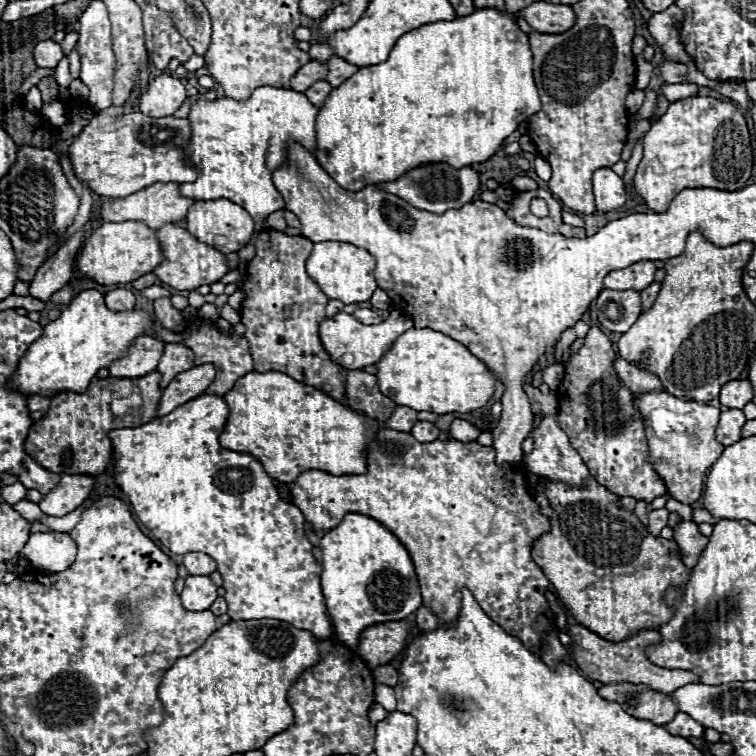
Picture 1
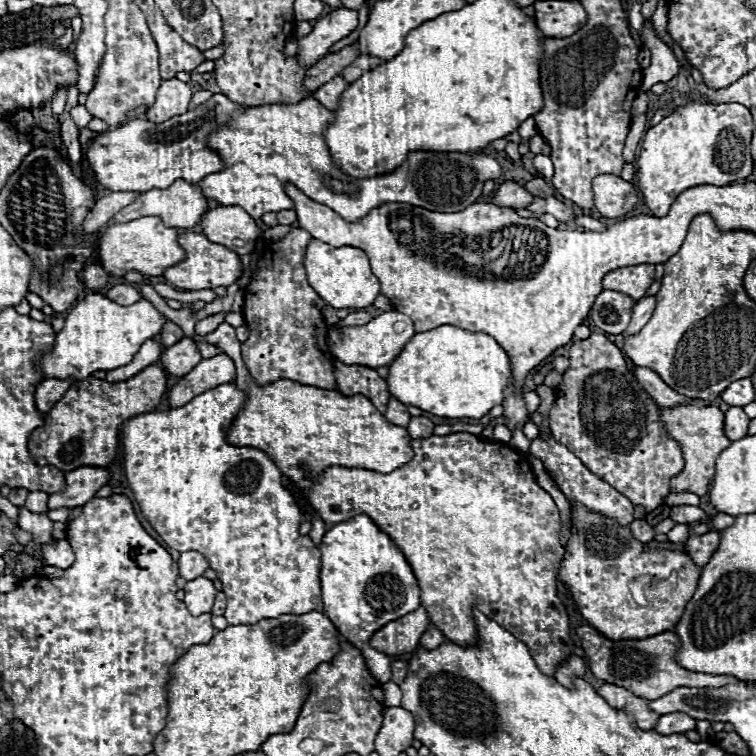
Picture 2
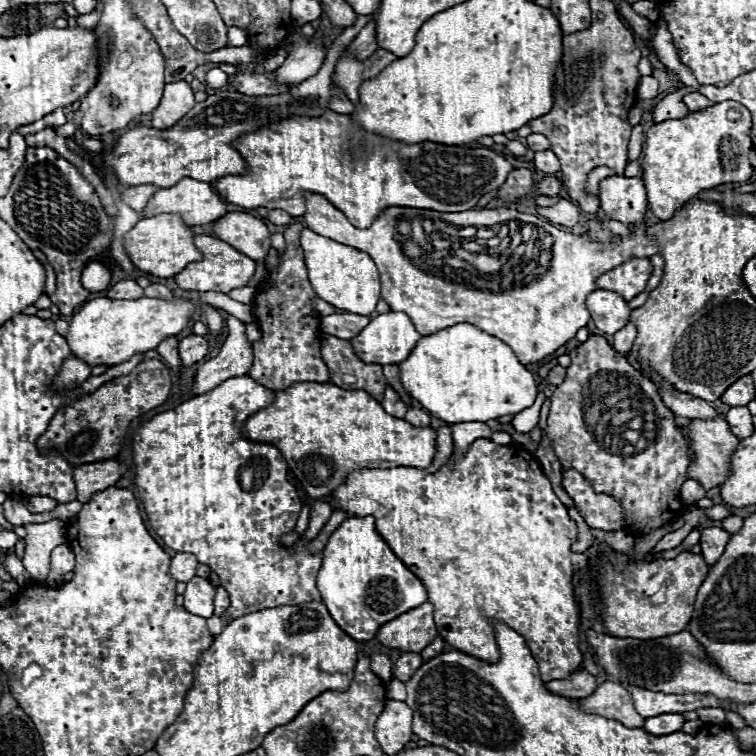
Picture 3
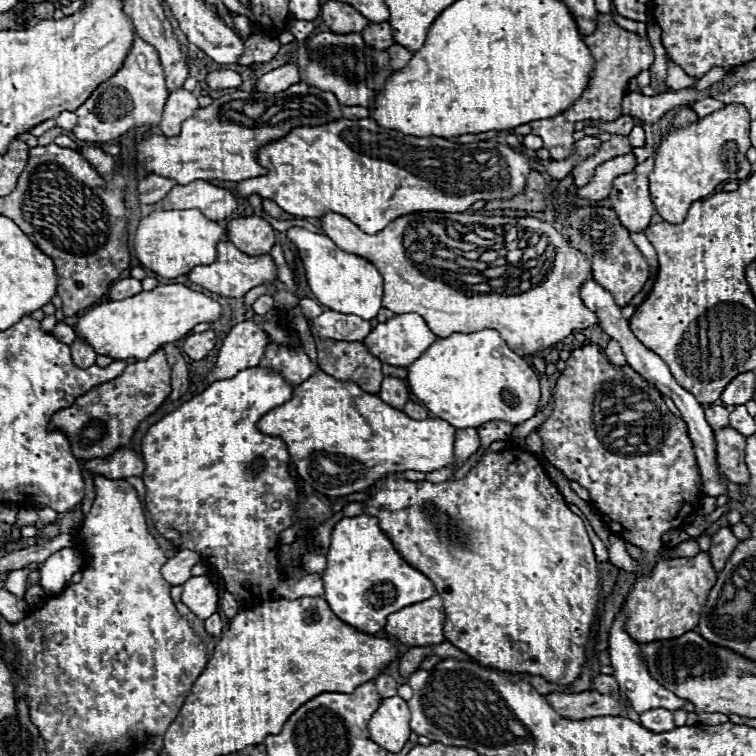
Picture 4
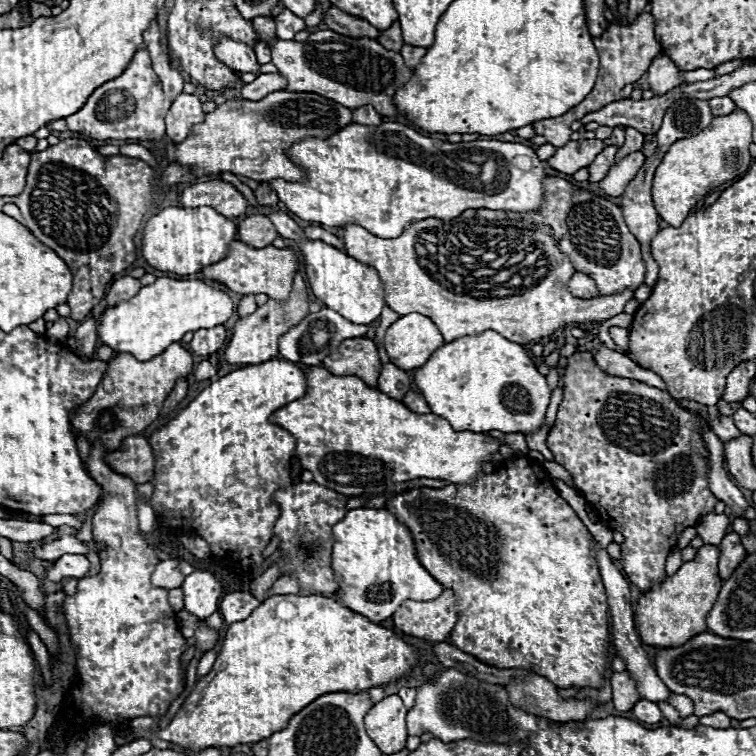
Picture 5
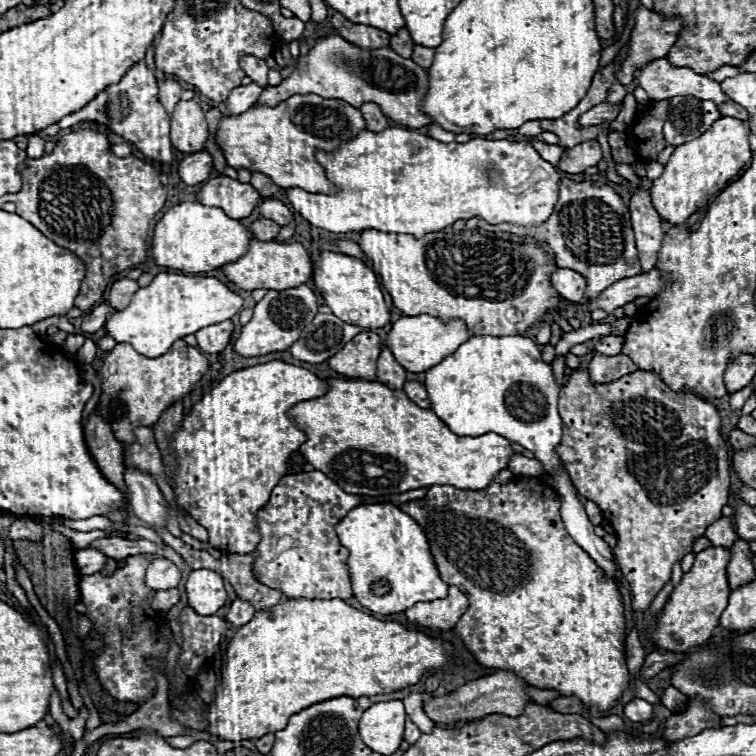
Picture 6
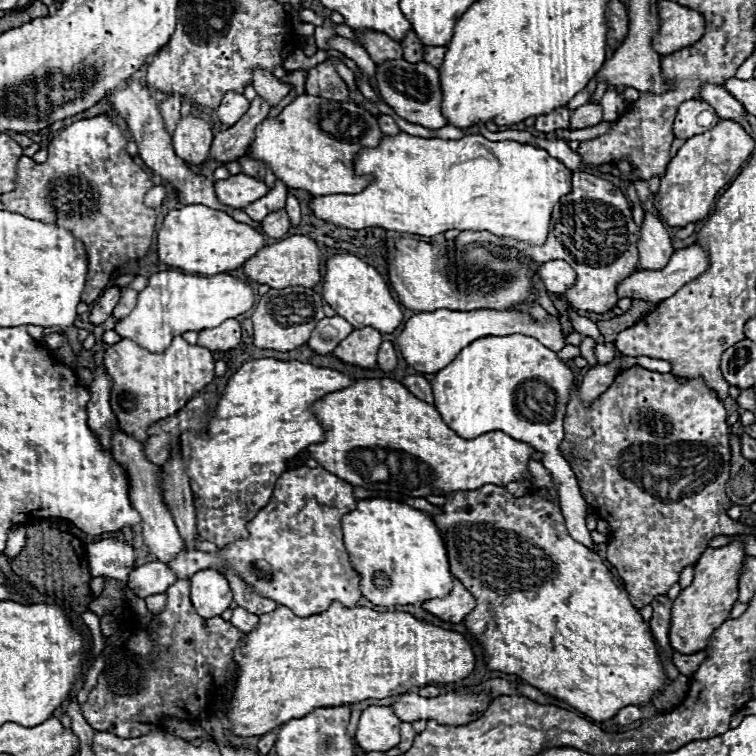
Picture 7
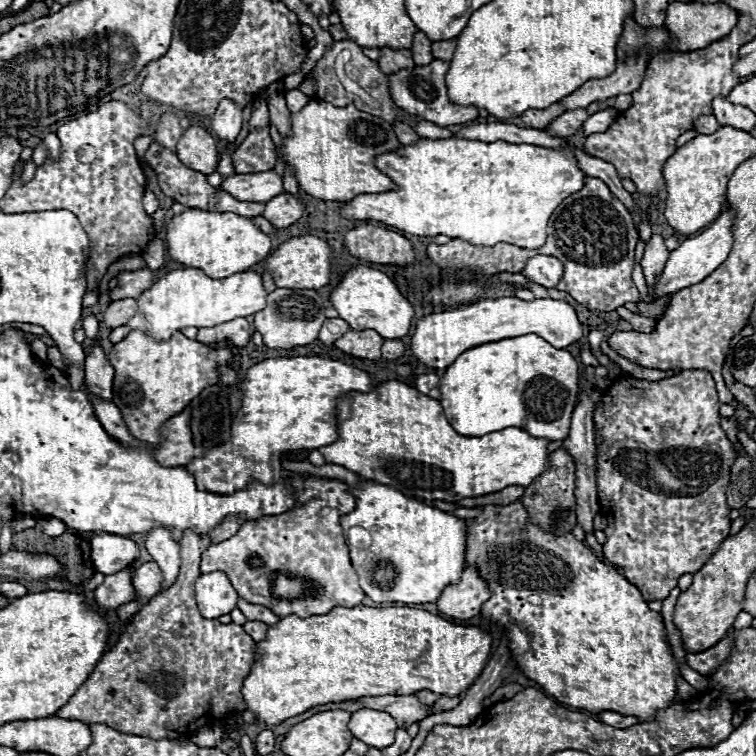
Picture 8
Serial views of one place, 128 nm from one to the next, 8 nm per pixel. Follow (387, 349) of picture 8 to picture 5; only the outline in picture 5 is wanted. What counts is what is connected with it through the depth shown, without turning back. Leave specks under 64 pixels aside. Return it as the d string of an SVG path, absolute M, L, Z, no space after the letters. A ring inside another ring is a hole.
M388 362L382 366L380 378L378 378L378 388L382 392L386 392L390 398L402 400L406 396L406 392L410 390L410 376L406 370Z

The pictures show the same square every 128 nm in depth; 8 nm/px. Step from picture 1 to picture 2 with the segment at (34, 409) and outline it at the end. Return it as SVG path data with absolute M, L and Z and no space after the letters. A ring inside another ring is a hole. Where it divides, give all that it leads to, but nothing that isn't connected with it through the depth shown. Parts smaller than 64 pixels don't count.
M46 378L36 388L36 406L40 412L50 412L62 394L74 384L74 378Z

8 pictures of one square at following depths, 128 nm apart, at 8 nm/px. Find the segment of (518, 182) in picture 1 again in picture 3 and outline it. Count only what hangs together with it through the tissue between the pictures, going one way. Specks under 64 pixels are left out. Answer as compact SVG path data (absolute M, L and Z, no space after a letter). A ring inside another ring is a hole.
M554 174L546 176L546 178L538 184L538 192L544 194L544 196L556 196L556 194L560 192L560 188L562 188L562 182L560 182L560 178L554 176Z

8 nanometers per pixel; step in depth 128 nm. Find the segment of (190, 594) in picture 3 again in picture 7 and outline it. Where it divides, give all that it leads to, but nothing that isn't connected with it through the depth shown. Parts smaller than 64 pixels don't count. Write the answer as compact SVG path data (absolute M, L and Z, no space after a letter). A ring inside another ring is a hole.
M202 570L190 578L192 604L202 618L220 616L232 604L232 590L226 580L216 570Z

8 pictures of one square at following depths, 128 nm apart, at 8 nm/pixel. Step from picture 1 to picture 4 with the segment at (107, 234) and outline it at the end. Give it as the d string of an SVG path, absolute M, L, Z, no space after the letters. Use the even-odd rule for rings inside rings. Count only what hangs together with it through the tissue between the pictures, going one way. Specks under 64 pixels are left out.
M162 210L142 218L134 236L134 248L142 266L164 278L178 278L194 266L212 264L218 254L216 244L222 240L226 240L226 228L206 218L200 210Z

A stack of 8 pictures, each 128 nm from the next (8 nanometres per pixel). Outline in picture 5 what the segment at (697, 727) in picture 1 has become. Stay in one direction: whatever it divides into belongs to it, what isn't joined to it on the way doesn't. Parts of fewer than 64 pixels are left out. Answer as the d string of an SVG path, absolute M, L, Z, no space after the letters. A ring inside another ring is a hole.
M638 700L632 708L634 712L634 718L640 720L640 722L646 722L646 724L656 724L660 722L664 716L660 712L660 708L656 706L656 702L650 702L650 700Z

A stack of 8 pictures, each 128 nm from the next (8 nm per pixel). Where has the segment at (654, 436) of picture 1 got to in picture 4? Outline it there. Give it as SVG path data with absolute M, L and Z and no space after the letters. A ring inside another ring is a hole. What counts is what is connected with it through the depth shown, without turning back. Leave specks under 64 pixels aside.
M732 428L716 430L714 438L716 438L716 458L720 474L728 482L748 484L750 474L746 470L746 464L742 462L742 450L746 446L746 438Z

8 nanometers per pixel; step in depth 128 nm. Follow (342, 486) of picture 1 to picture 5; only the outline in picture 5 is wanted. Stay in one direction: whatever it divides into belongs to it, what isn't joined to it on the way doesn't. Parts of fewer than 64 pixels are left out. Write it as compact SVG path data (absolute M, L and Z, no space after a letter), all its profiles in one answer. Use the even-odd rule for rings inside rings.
M518 456L514 462L504 462L494 474L480 474L476 482L472 484L448 484L444 488L414 488L400 496L394 496L386 508L410 528L418 558L422 566L440 582L444 588L450 588L456 592L458 598L458 622L450 634L450 640L454 646L464 650L466 654L474 654L474 658L482 662L490 662L490 666L506 666L506 668L520 668L530 670L534 674L540 674L548 678L558 688L602 688L608 672L608 646L612 644L612 634L608 630L608 602L606 602L606 590L600 580L598 564L594 560L594 554L590 550L590 536L588 528L580 522L580 518L574 514L574 510L560 498L558 490L554 488L550 476L544 472L542 466L536 466L536 462L528 456Z

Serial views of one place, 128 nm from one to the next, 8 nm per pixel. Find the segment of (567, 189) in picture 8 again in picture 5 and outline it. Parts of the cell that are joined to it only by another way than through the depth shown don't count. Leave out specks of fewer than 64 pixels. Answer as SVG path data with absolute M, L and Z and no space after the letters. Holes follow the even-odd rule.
M384 122L380 126L362 126L362 124L350 124L346 128L342 128L338 134L330 136L328 140L320 140L320 138L306 138L298 144L294 144L290 148L290 158L294 158L294 162L298 162L298 166L302 166L308 172L308 180L304 184L300 182L286 182L286 180L272 180L270 186L278 192L280 200L288 206L288 210L292 210L296 216L300 216L302 220L308 222L318 222L322 226L332 226L332 228L340 228L346 224L358 224L362 228L366 228L368 232L380 236L380 238L396 238L400 236L410 224L426 220L426 218L438 218L438 220L452 220L456 216L460 216L464 210L480 210L480 208L488 208L488 210L506 210L506 212L534 212L540 210L544 206L544 186L542 180L546 178L544 172L544 164L540 162L540 158L536 156L536 152L532 150L532 146L528 144L518 144L518 142L500 142L500 140L476 140L476 142L458 142L458 144L448 144L430 136L424 136L400 122Z

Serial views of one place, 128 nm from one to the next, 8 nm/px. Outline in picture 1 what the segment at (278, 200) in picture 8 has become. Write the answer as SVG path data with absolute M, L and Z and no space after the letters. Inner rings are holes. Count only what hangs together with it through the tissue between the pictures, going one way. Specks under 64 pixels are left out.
M220 198L220 200L198 200L188 210L186 230L190 234L194 234L200 242L210 244L224 254L230 254L230 252L242 250L250 242L252 232L254 232L254 220L250 218L250 214L242 206L238 206L230 200L224 200L224 198Z

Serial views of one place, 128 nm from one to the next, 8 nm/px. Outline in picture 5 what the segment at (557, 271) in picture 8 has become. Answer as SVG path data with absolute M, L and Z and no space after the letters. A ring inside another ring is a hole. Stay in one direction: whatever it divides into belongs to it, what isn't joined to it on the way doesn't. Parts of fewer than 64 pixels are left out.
M576 272L570 280L568 280L568 292L576 298L596 298L600 292L594 284L592 278L588 278L582 272Z

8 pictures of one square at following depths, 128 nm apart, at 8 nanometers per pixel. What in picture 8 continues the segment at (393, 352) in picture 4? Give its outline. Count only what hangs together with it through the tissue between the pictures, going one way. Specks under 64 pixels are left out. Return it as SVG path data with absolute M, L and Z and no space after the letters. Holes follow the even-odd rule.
M516 296L484 298L456 310L420 318L410 340L410 350L422 364L432 366L436 370L444 370L458 358L458 354L480 346L482 342L498 342L498 338L516 338L518 334L538 334L546 338L552 346L566 348L578 342L584 336L584 330L574 308L564 300L520 300Z

